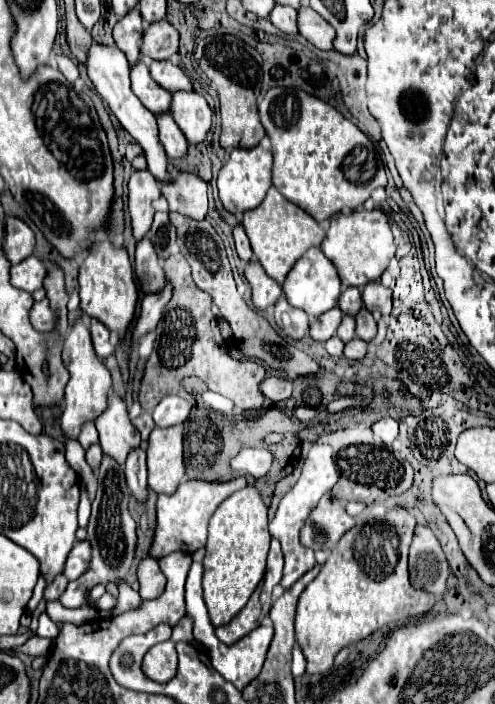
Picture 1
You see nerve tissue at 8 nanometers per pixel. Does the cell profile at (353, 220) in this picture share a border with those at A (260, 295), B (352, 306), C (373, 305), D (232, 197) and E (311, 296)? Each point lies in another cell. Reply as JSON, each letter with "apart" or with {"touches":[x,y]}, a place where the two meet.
{"A":"apart","B":{"touches":[352,286]},"C":{"touches":[370,282]},"D":"apart","E":{"touches":[333,266]}}

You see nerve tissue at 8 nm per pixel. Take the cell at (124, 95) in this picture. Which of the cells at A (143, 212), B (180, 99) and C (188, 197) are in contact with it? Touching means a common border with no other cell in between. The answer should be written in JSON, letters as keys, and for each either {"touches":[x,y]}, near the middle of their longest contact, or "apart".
{"A":{"touches":[154,177]},"B":"apart","C":{"touches":[169,182]}}

